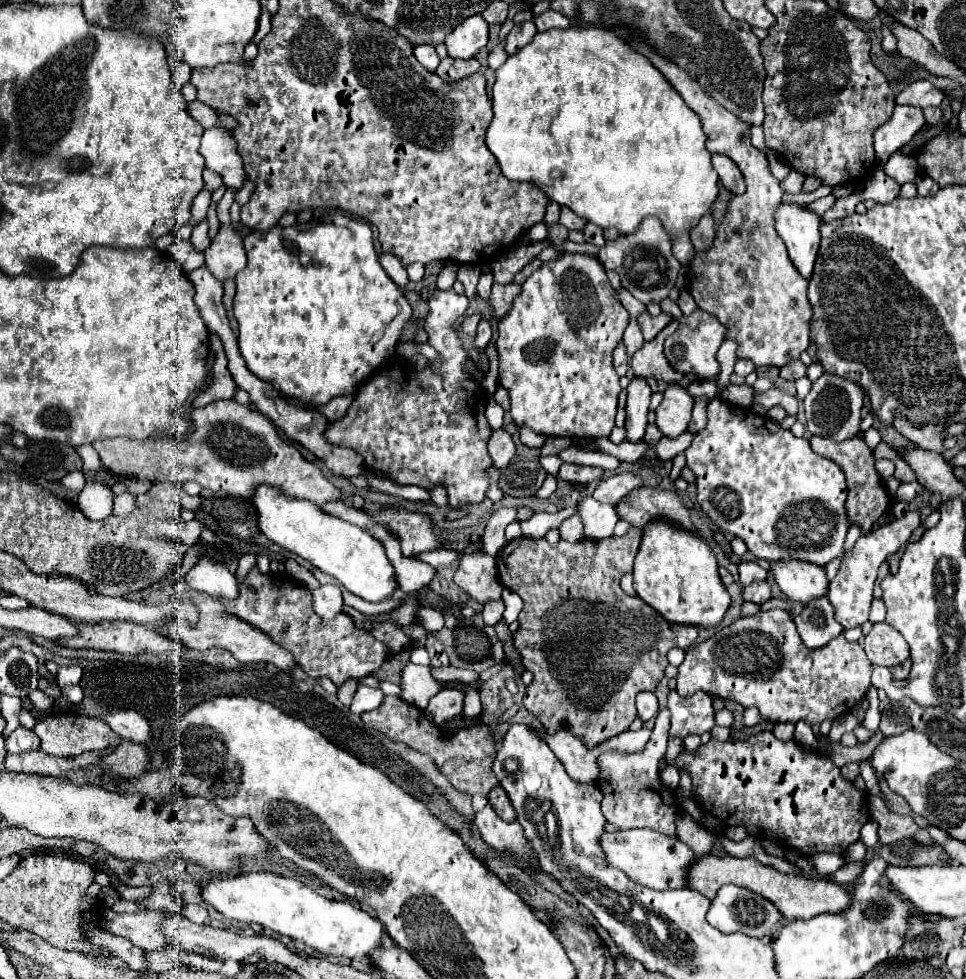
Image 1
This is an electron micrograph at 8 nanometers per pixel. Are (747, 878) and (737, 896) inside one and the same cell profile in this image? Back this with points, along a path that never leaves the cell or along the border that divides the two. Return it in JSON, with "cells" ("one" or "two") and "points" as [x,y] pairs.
{"cells":"two","points":[[719,891],[723,885],[731,884],[743,887],[743,889],[749,889],[749,891],[761,895]]}

